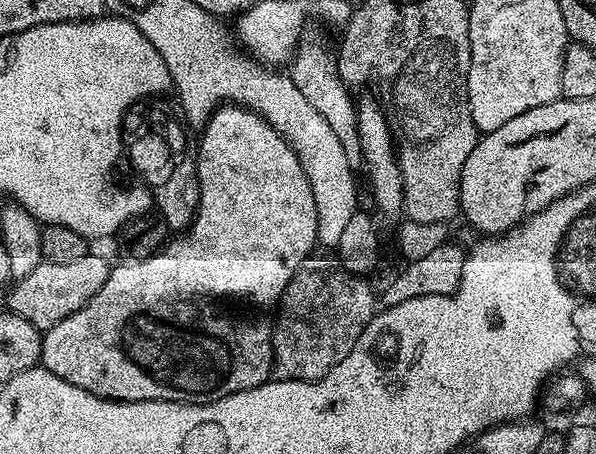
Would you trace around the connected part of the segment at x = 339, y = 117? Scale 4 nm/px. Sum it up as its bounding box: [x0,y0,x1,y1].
[288,47,364,172]

